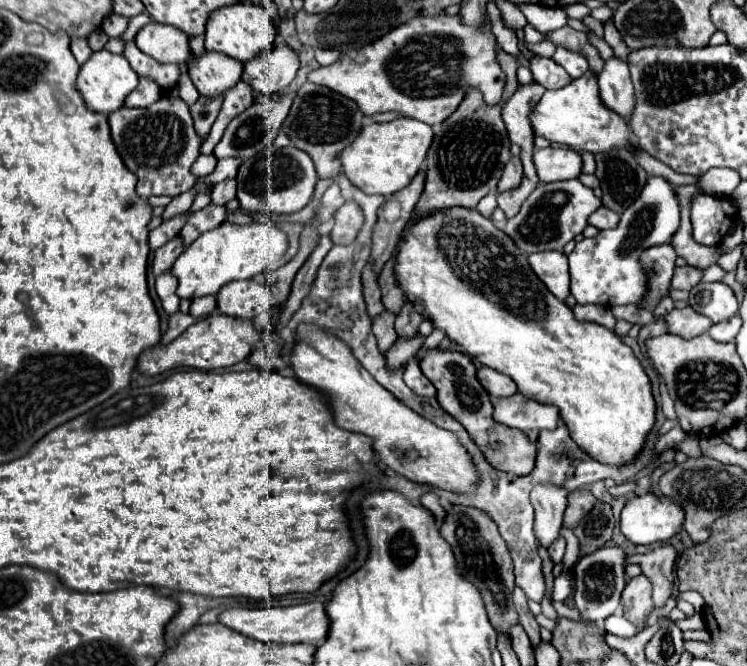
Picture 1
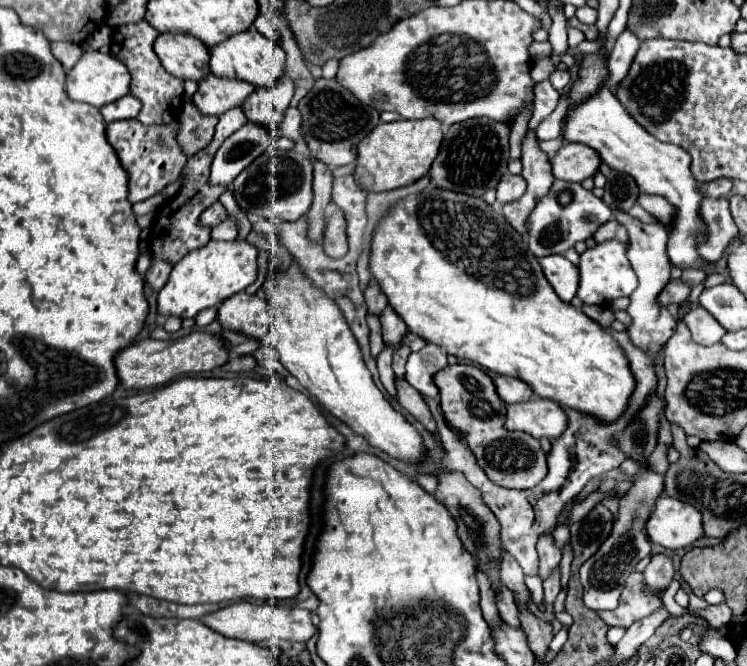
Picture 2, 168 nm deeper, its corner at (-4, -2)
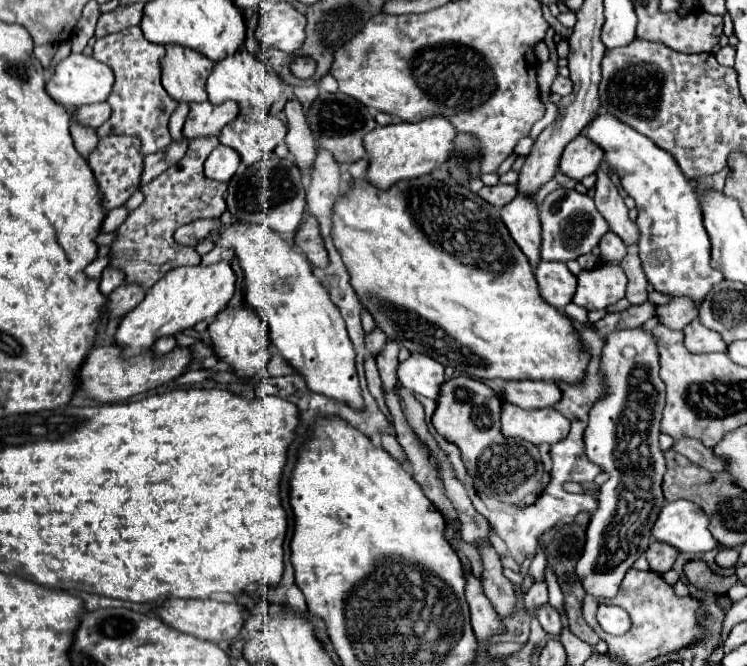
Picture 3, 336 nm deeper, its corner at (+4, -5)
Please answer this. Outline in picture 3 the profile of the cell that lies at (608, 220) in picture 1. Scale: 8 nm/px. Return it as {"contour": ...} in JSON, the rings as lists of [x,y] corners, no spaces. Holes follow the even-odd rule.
{"contour":[[[607,232],[599,242],[599,248],[603,260],[623,260],[623,256],[627,254],[627,246],[615,232]]]}

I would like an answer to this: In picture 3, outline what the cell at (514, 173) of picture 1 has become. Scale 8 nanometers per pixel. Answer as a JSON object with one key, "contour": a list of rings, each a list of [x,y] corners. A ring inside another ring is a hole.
{"contour":[[[497,184],[497,186],[483,186],[477,192],[485,202],[503,208],[505,204],[509,204],[515,196],[517,196],[517,188],[515,186],[507,186],[507,184]]]}

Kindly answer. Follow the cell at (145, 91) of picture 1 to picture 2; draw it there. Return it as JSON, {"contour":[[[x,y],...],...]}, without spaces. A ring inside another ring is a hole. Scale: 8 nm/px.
{"contour":[[[125,95],[123,99],[119,99],[119,101],[115,101],[115,103],[107,105],[107,107],[103,107],[103,109],[101,109],[101,115],[103,115],[103,119],[105,119],[107,123],[117,121],[117,119],[133,119],[133,117],[139,115],[141,107],[143,107],[143,105],[141,105],[141,101],[139,101],[137,97]]]}

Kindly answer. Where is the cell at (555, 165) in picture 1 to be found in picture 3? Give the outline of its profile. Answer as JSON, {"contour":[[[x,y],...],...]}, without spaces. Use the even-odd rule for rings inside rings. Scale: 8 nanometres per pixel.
{"contour":[[[579,136],[567,144],[561,158],[561,172],[569,178],[581,180],[597,172],[597,166],[603,162],[603,150],[591,142],[587,136]]]}

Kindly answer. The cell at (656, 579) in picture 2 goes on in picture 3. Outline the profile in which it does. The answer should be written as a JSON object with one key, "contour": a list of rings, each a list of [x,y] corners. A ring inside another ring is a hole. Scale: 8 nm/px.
{"contour":[[[653,540],[645,552],[647,556],[647,562],[651,566],[651,570],[659,572],[659,574],[665,574],[673,562],[677,560],[679,556],[679,550],[675,550],[675,546],[667,544],[667,542],[659,542],[659,540]]]}

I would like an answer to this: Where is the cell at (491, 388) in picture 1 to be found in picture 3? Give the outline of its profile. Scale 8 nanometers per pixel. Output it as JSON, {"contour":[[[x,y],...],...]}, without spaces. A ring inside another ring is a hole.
{"contour":[[[519,380],[507,382],[503,388],[505,400],[521,408],[551,408],[561,398],[561,390],[555,382],[543,380]]]}

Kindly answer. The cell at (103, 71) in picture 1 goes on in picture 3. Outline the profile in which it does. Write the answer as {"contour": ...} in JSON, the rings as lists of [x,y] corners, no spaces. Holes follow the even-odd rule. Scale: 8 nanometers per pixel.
{"contour":[[[71,52],[67,58],[63,58],[55,66],[53,76],[45,84],[45,90],[55,102],[63,106],[83,106],[83,104],[93,104],[93,102],[105,102],[107,94],[113,88],[113,82],[115,82],[115,76],[109,66],[97,62],[91,56]]]}

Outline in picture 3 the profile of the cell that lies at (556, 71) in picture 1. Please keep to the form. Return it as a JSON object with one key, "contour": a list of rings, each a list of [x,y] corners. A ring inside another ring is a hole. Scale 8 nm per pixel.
{"contour":[[[557,76],[555,82],[553,82],[553,88],[551,88],[555,94],[561,94],[561,96],[567,96],[573,92],[573,82],[571,78],[563,78],[563,76]]]}

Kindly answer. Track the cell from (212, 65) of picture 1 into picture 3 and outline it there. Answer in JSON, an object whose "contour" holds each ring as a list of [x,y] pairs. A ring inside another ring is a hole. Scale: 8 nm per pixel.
{"contour":[[[199,102],[191,106],[191,112],[183,126],[183,136],[187,140],[203,138],[203,136],[219,136],[223,126],[237,118],[239,110],[235,110],[235,102],[225,102],[223,106],[211,106],[211,102]]]}

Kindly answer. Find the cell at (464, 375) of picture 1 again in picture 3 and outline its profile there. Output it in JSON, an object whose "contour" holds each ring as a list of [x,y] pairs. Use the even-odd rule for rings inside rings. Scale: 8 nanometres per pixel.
{"contour":[[[469,376],[451,378],[441,386],[437,410],[433,414],[435,430],[449,442],[457,444],[473,486],[479,494],[495,498],[505,504],[521,504],[529,494],[541,488],[543,462],[539,448],[521,440],[507,440],[499,430],[501,398],[489,386]]]}

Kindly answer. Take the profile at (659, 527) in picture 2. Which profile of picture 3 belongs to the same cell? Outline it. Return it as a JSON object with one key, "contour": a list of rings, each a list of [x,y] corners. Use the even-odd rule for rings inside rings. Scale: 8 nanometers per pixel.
{"contour":[[[689,500],[665,502],[653,526],[653,536],[661,542],[675,546],[679,552],[699,554],[717,546],[709,532],[709,516],[703,508]]]}

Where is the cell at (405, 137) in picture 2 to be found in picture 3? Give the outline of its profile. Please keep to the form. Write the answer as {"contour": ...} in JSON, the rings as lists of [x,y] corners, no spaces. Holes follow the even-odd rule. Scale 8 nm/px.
{"contour":[[[431,116],[421,122],[397,122],[371,130],[365,136],[365,150],[369,154],[367,180],[377,188],[389,188],[393,182],[403,178],[419,178],[431,174],[445,164],[453,152],[453,140],[457,130],[443,116]]]}

